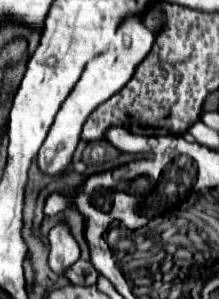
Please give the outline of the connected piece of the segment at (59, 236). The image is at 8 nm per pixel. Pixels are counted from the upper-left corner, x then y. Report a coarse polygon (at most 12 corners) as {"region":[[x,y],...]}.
{"region":[[68,226],[50,230],[50,268],[64,272],[80,258]]}

